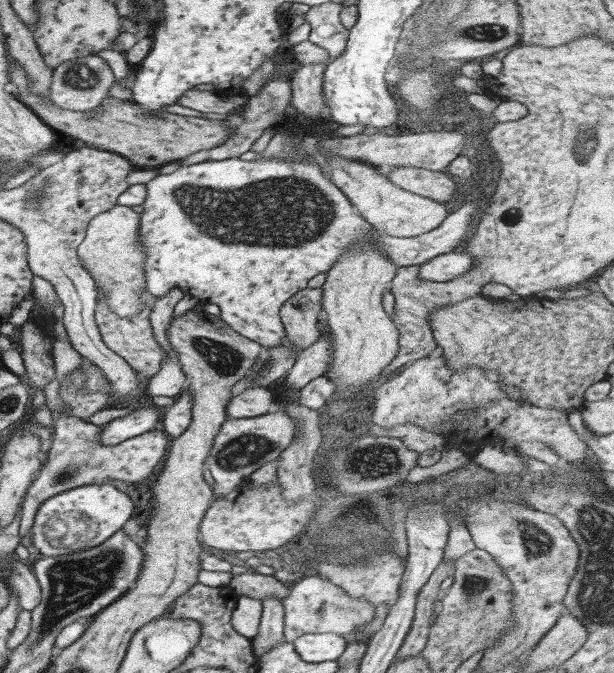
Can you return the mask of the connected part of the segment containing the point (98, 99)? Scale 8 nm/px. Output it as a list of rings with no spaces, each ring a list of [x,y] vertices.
[[[94,54],[80,56],[66,60],[66,62],[62,61],[53,70],[53,82],[49,96],[56,106],[64,110],[86,112],[86,110],[97,108],[102,103],[114,81],[111,66],[103,58]]]

